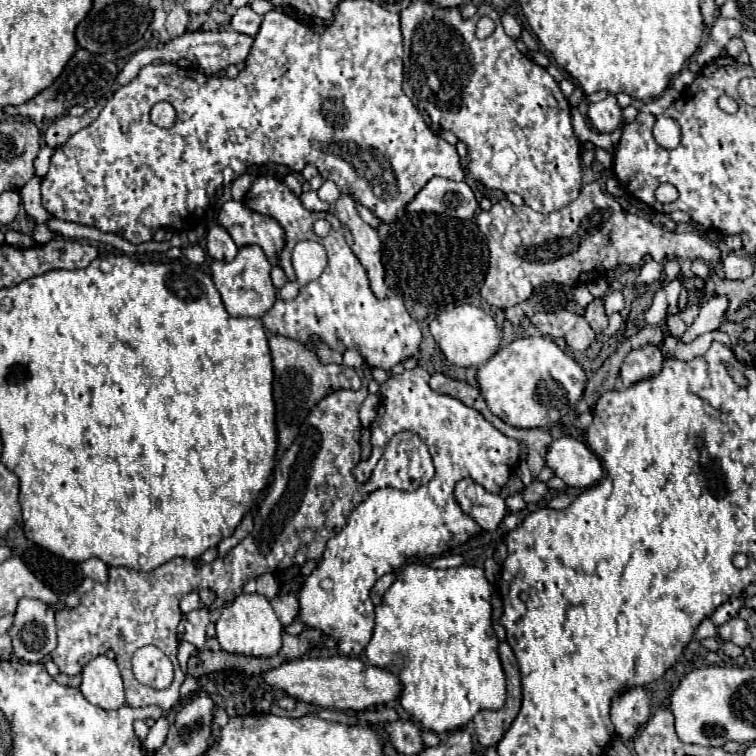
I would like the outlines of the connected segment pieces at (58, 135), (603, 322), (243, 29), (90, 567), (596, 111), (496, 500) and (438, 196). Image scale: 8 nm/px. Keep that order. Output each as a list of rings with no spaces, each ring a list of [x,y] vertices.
[[[95,107],[95,109],[89,109],[85,115],[81,115],[81,117],[71,117],[71,115],[63,115],[61,119],[55,119],[51,125],[49,125],[49,129],[47,129],[47,133],[45,133],[45,145],[47,147],[59,147],[59,145],[63,145],[73,133],[77,133],[77,131],[81,131],[83,127],[87,127],[87,125],[91,125],[97,117],[99,117],[99,107]]]
[[[595,295],[595,301],[585,309],[585,319],[591,329],[599,335],[607,327],[607,313],[605,313],[603,299]]]
[[[241,7],[233,13],[231,17],[231,29],[237,33],[245,33],[249,37],[255,37],[261,25],[261,15],[257,15],[255,11],[251,11],[251,7]]]
[[[87,559],[87,561],[81,565],[81,569],[83,569],[83,573],[85,573],[87,577],[91,577],[91,579],[95,579],[95,581],[99,581],[99,583],[105,583],[105,581],[107,581],[107,571],[109,571],[109,567],[107,567],[101,559]]]
[[[609,95],[603,101],[597,103],[589,103],[589,121],[591,125],[599,131],[599,133],[609,133],[613,129],[619,127],[621,123],[621,109],[617,105],[617,99],[613,95]]]
[[[473,479],[459,481],[455,487],[455,497],[457,497],[461,509],[467,515],[471,515],[487,531],[495,531],[497,525],[507,515],[505,499],[499,495],[487,493]]]
[[[433,177],[405,209],[445,213],[457,219],[471,219],[477,209],[477,199],[465,181],[457,183],[443,177]]]

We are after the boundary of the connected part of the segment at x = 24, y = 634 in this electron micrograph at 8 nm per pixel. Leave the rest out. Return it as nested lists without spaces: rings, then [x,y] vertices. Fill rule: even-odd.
[[[21,599],[9,629],[13,655],[27,663],[43,663],[57,647],[55,611],[37,599]]]

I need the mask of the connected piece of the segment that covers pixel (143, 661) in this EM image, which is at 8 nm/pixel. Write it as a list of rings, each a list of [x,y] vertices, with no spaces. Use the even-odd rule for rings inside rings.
[[[141,647],[133,655],[133,673],[139,683],[153,689],[165,689],[173,681],[173,665],[169,657],[157,647]]]

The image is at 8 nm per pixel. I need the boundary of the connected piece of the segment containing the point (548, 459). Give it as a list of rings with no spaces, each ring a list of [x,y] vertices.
[[[569,435],[555,439],[545,453],[545,465],[565,481],[569,487],[585,489],[595,485],[603,477],[599,459],[587,449],[587,445]]]

